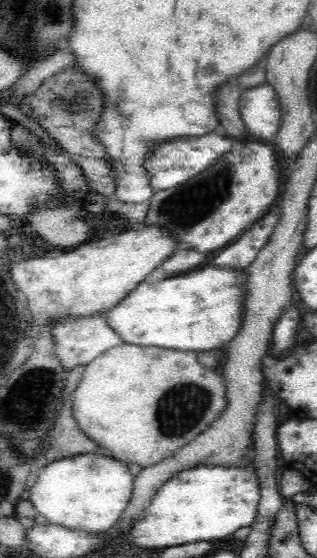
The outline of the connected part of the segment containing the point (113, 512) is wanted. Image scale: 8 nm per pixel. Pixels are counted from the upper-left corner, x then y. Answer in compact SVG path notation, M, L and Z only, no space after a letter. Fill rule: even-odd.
M78 455L70 459L60 459L60 463L50 463L38 477L36 485L30 491L30 501L38 515L46 517L48 523L52 525L62 525L66 529L80 529L84 533L106 533L110 531L116 523L120 523L126 507L132 501L134 493L134 475L130 469L124 465L124 461L114 461L106 459L100 455Z

